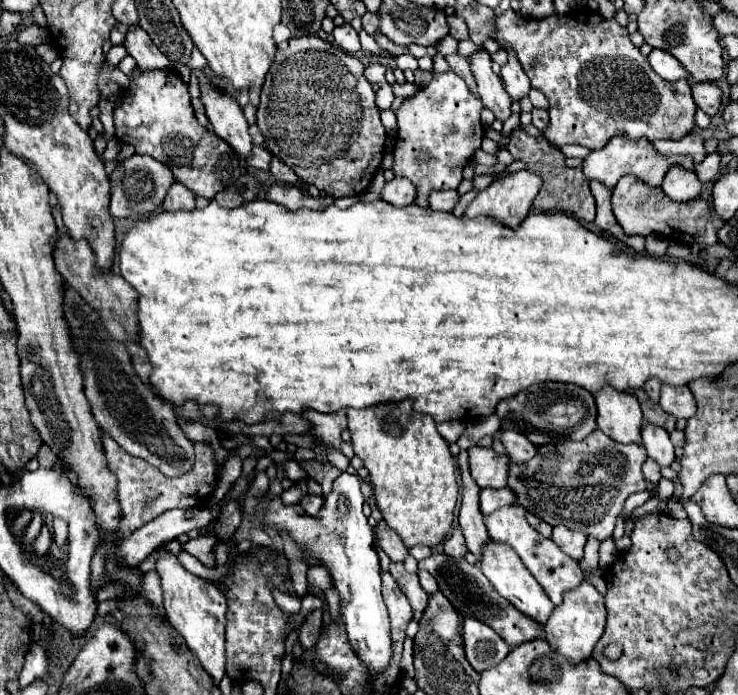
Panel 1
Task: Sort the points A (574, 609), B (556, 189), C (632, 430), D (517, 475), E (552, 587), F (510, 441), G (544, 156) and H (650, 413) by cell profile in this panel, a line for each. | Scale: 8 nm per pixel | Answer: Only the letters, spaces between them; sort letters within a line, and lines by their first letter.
A
B G
C
D
E
F
H

